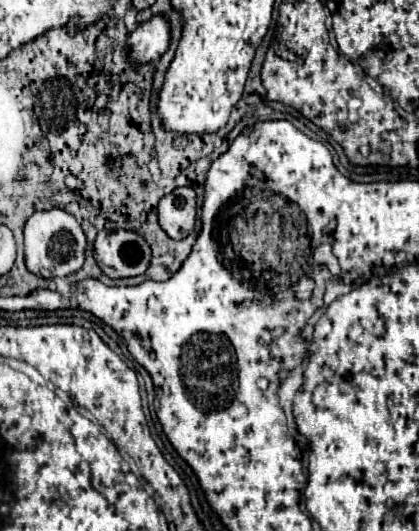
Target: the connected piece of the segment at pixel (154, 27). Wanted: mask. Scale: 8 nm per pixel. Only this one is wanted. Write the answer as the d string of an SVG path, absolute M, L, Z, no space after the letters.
M153 16L151 20L139 24L135 32L129 34L127 42L131 44L131 56L143 62L159 60L171 42L171 26L163 16Z

